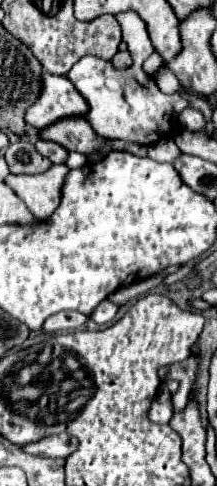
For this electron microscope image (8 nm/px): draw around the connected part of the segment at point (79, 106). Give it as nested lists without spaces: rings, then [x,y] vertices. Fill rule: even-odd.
[[[43,73],[41,81],[41,93],[25,115],[29,125],[43,129],[67,115],[85,115],[87,101],[79,95],[79,91],[75,91],[67,77]]]

